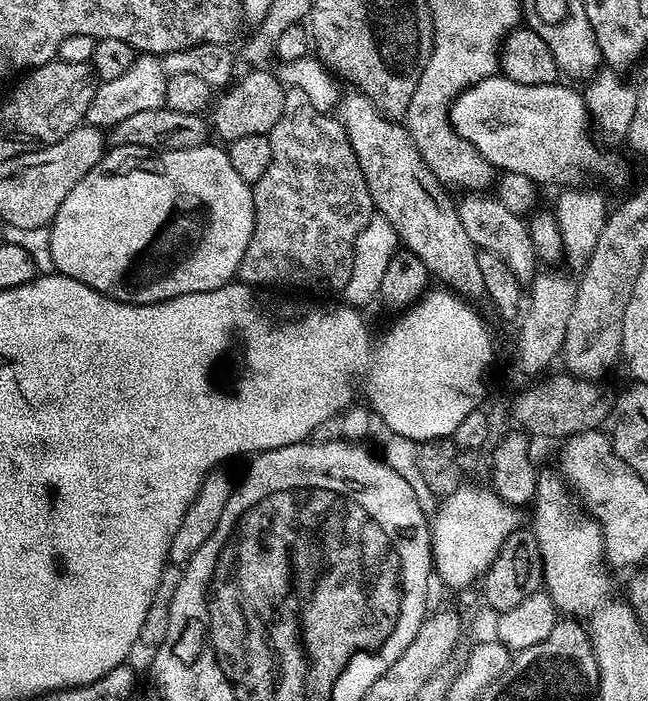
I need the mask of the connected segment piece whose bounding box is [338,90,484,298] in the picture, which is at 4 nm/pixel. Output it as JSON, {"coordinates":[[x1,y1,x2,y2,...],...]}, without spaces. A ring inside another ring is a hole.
{"coordinates":[[352,90,349,93,339,101,338,116,348,131,350,146,366,178,373,209,390,222,397,241,426,266,429,277,436,279,437,276,443,287,461,297,483,297,477,245,472,244,470,234,462,230,453,201,448,201,449,193,420,157,407,127,387,120,361,92]]}

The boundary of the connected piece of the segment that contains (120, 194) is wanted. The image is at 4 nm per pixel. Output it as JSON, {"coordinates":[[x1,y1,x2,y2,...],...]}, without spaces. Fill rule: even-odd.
{"coordinates":[[212,142,202,143,190,149,170,149,157,151,144,148,142,145,117,144,105,151,104,157,92,167,66,194,66,202,58,206,58,214,52,219,50,225,52,237,50,250,53,254,53,266,61,276,69,276,103,296,121,300,127,304,157,304,166,302,170,298,178,298,182,294,194,294,221,288,223,284,233,283,234,277,239,273,242,254,246,254,246,246,250,242,250,234,254,230,254,202,252,201,252,188,238,178,234,166,230,166,230,158,223,147,215,148]]}

